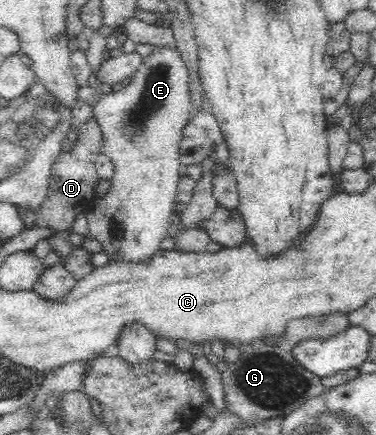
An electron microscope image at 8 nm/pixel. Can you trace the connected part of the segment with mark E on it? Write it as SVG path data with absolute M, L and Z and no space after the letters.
M156 48L133 75L133 82L116 92L99 95L93 105L96 119L103 136L103 153L111 158L114 172L110 188L102 197L97 197L91 208L85 212L90 237L102 245L107 260L142 264L148 262L160 250L162 240L168 237L171 227L170 216L175 212L174 201L180 176L179 144L184 127L191 116L190 95L188 95L188 73L177 48Z

